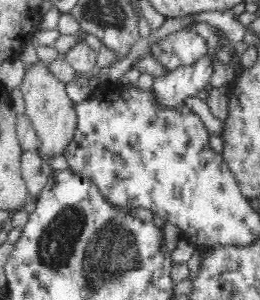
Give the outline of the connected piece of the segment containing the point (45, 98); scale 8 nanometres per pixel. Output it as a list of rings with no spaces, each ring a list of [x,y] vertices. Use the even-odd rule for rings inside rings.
[[[39,59],[30,69],[25,69],[20,90],[25,99],[25,113],[33,123],[39,139],[39,154],[46,160],[52,155],[62,155],[66,145],[70,145],[71,134],[74,133],[75,113],[72,100],[66,93],[64,80],[60,81],[49,70],[48,63]]]

